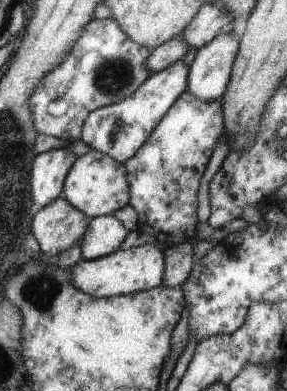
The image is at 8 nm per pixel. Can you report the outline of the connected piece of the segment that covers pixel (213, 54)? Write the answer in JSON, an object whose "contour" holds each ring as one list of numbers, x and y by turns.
{"contour":[[231,28,197,49,188,70,188,91,204,101,221,100,228,87,239,37]]}

